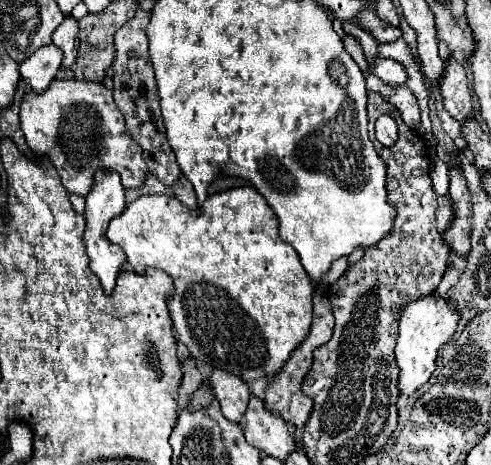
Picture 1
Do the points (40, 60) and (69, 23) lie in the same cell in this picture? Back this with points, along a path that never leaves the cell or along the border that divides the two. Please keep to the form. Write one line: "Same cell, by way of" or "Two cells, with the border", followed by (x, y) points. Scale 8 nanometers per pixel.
Two cells, with the border (52, 44), (55, 45), (55, 47), (58, 47), (58, 50), (61, 50), (63, 52), (63, 60), (60, 67)

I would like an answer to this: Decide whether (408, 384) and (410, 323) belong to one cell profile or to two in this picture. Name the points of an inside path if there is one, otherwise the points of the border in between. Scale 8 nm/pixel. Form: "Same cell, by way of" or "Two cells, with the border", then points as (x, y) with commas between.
Same cell, by way of (408, 374)

